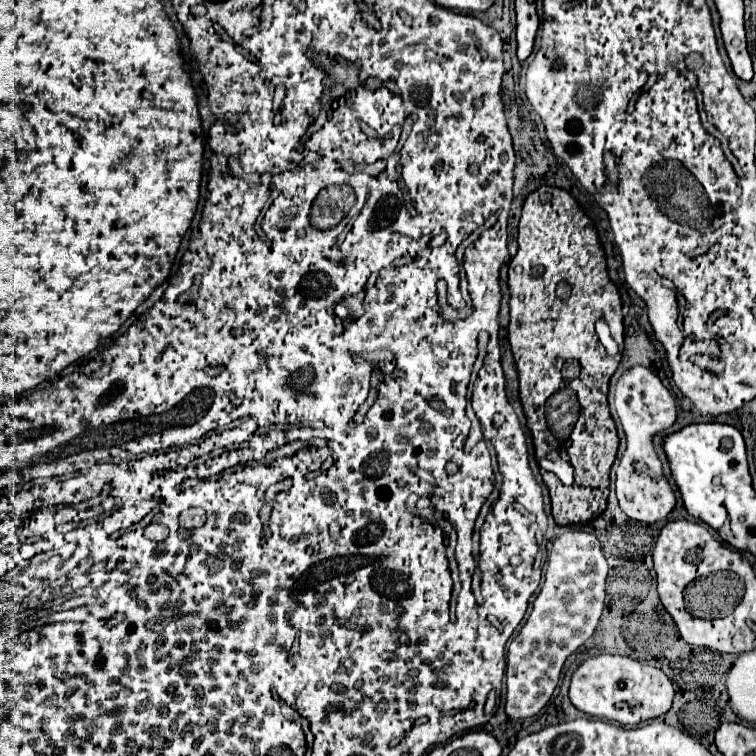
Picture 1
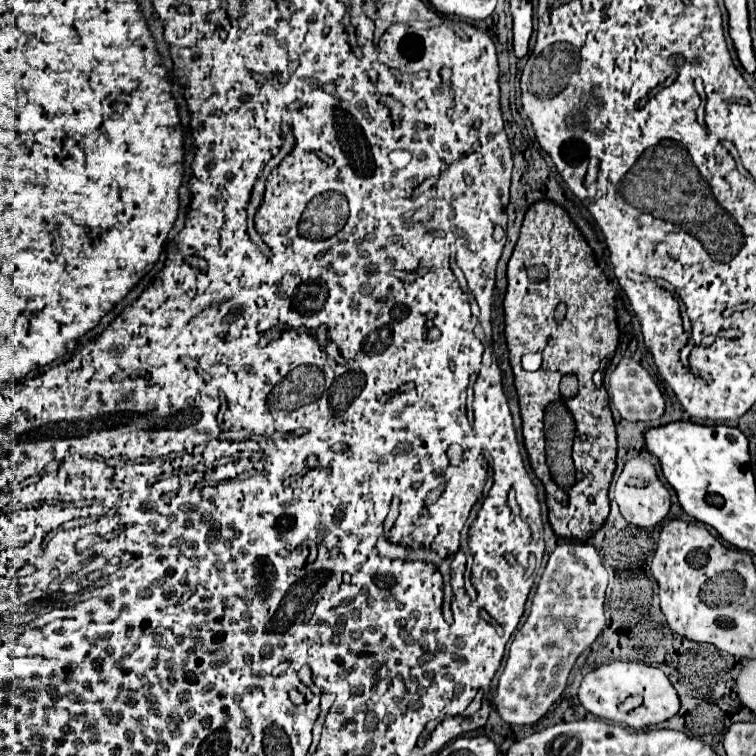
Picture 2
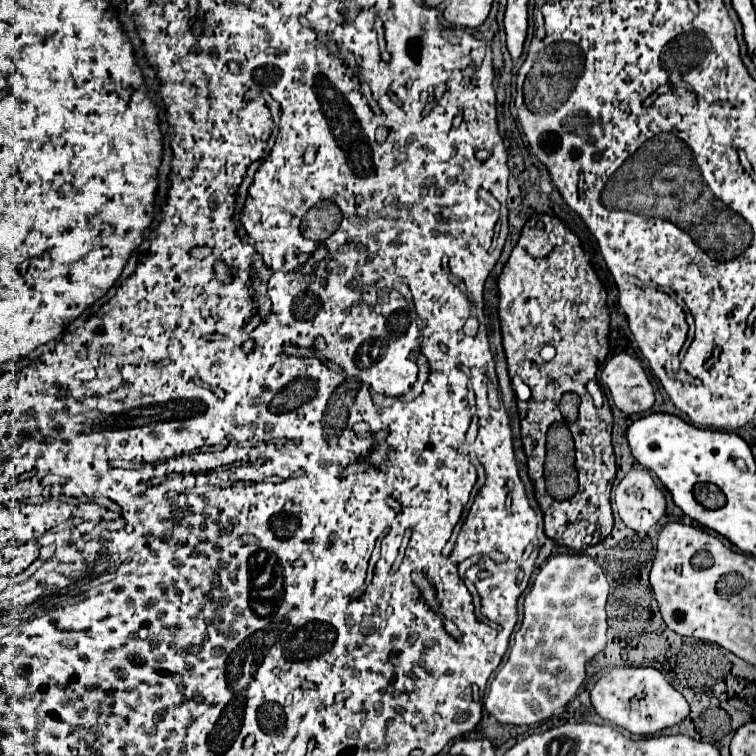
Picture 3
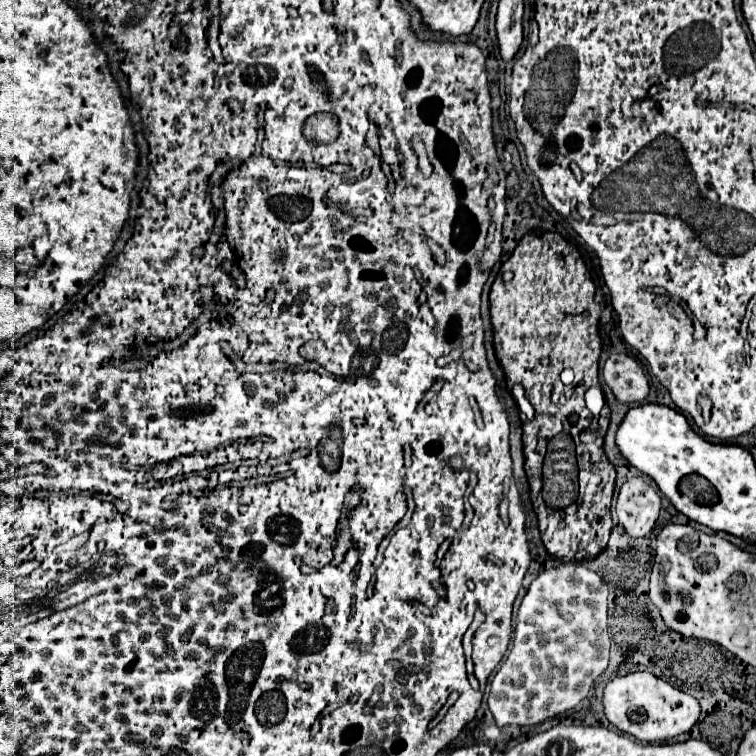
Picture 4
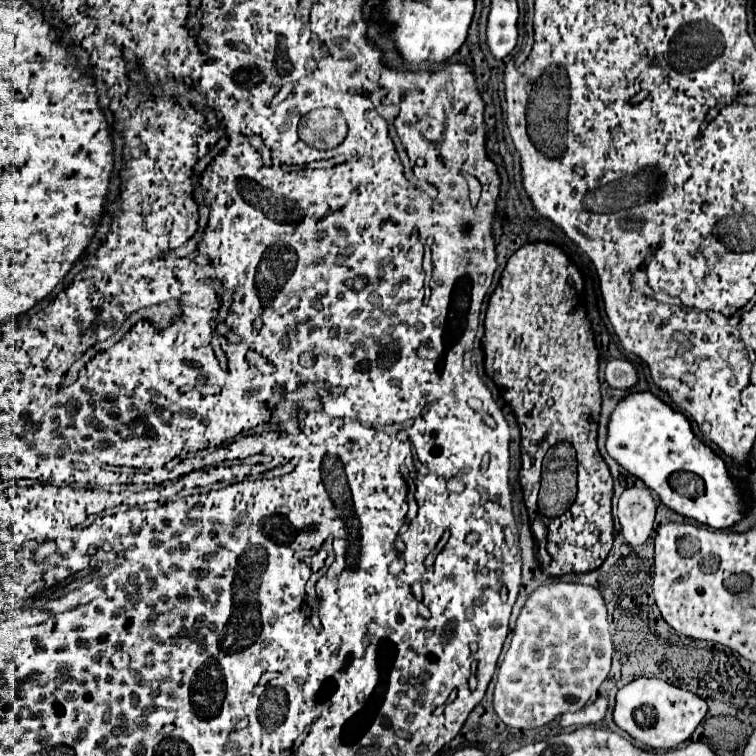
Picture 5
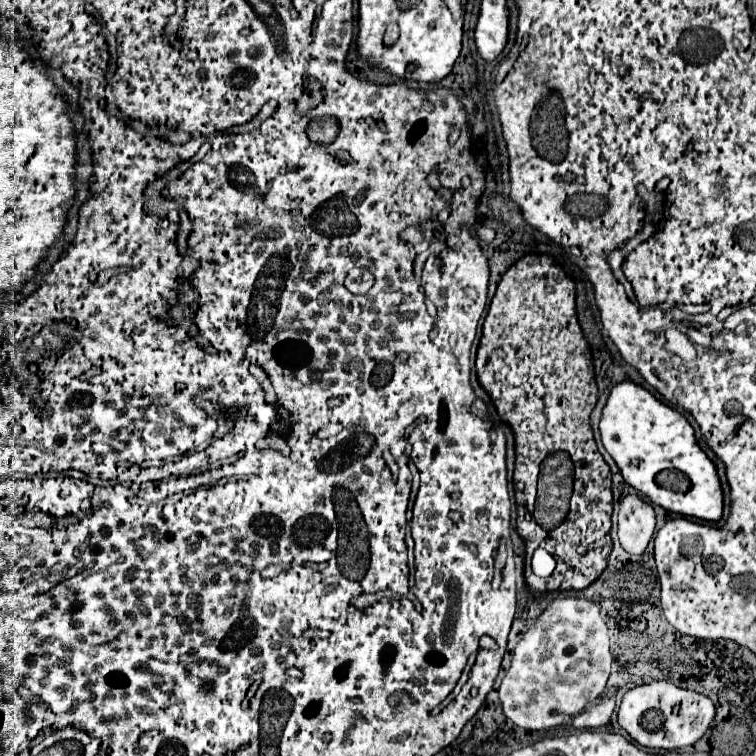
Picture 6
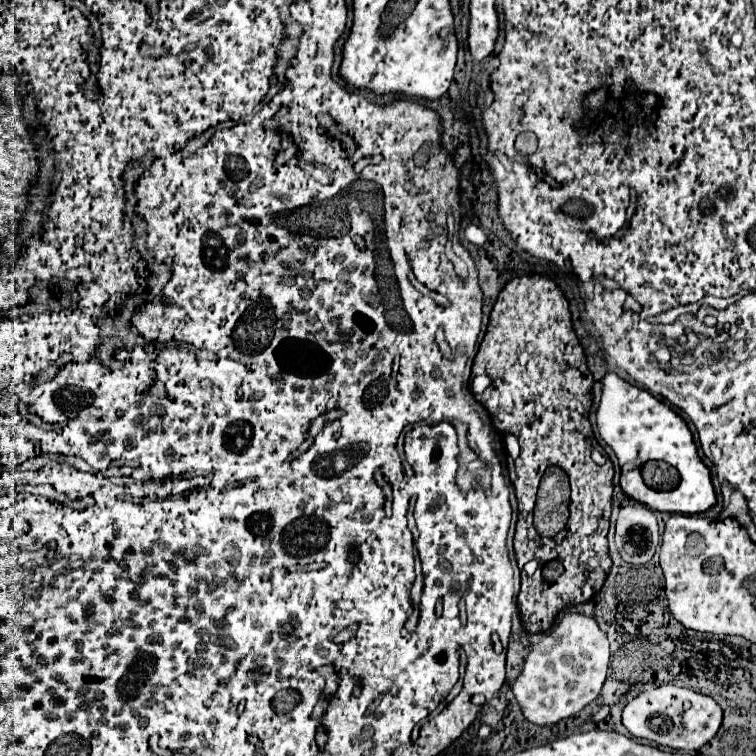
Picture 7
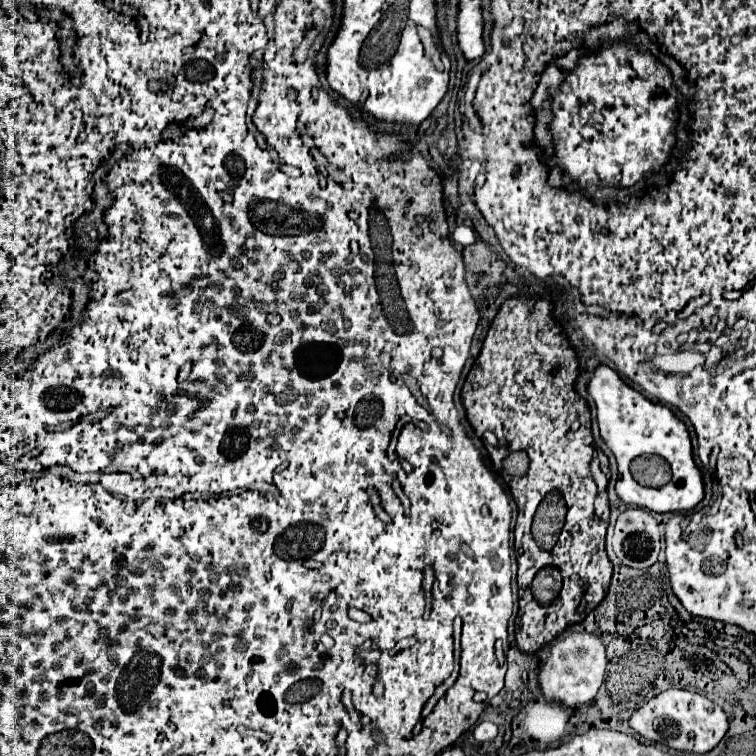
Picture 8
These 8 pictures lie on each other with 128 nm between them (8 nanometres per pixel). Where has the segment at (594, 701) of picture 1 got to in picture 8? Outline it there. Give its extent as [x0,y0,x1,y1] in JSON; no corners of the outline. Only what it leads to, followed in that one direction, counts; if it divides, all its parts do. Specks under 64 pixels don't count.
[630,688,728,754]

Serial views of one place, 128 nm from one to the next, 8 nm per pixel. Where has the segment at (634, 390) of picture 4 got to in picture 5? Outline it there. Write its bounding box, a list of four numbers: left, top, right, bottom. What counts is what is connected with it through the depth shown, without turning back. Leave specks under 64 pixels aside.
[606,358,638,390]

